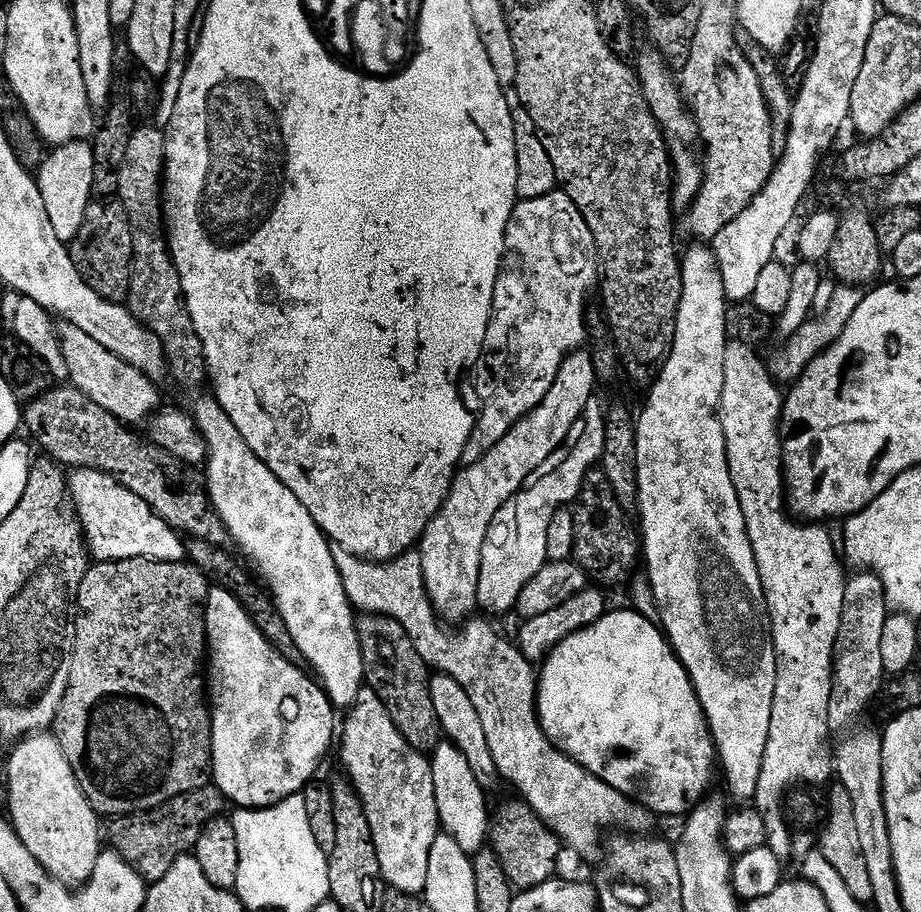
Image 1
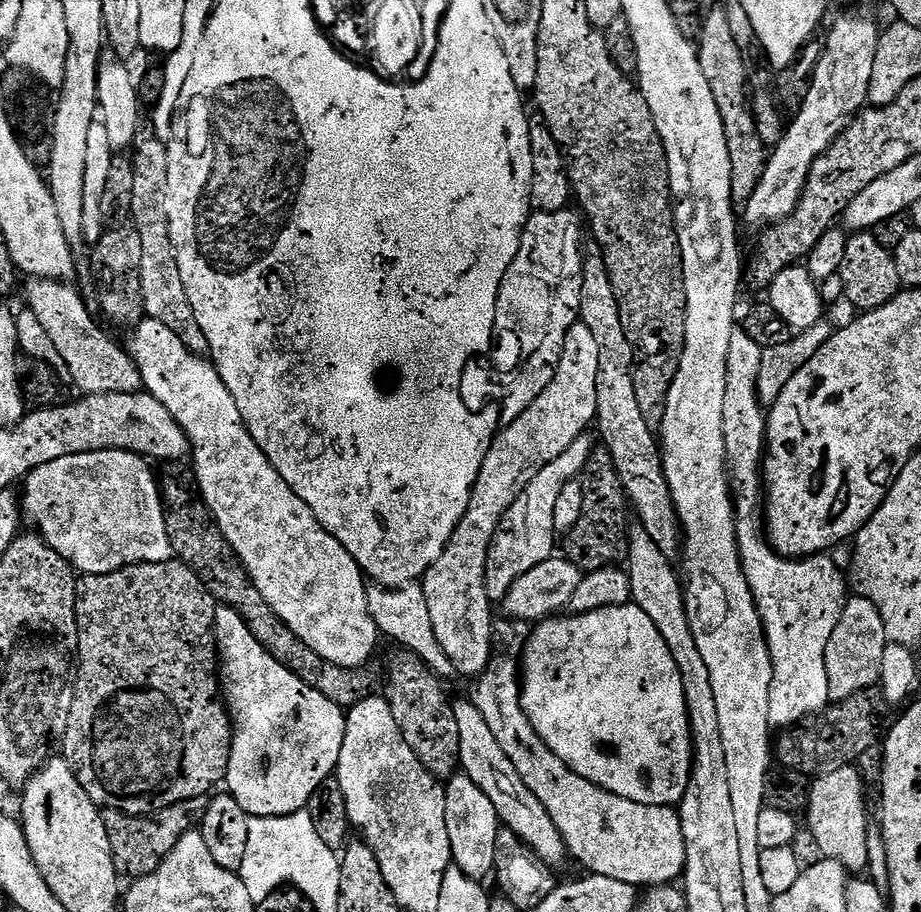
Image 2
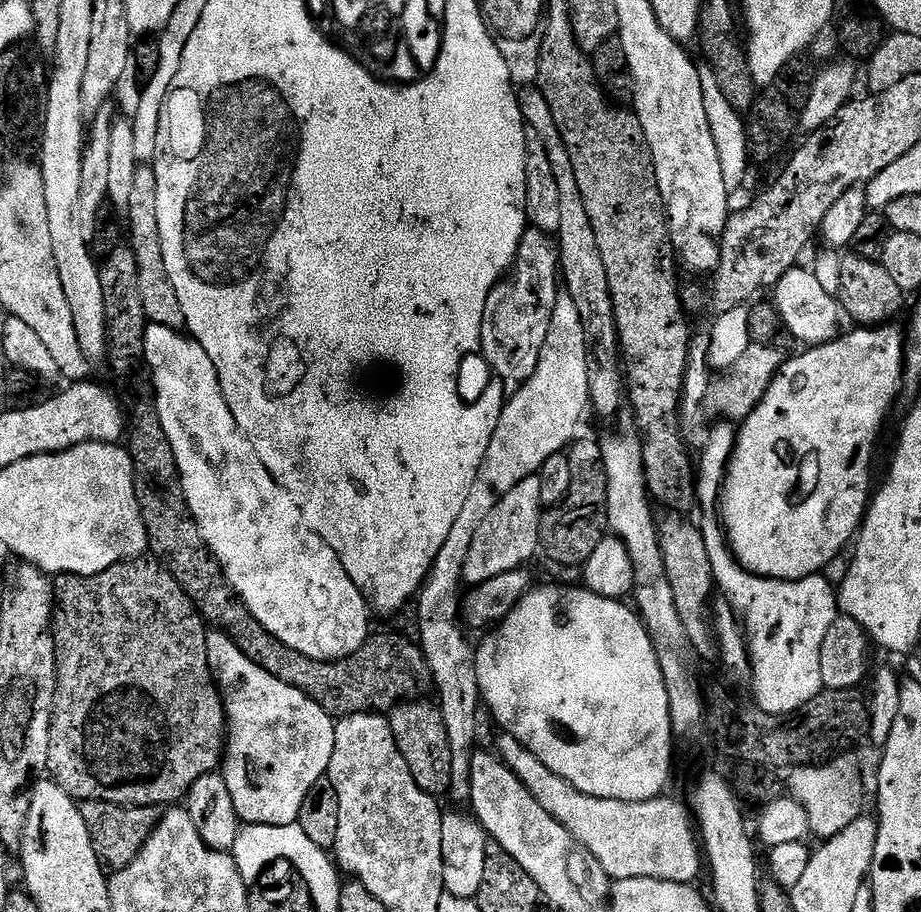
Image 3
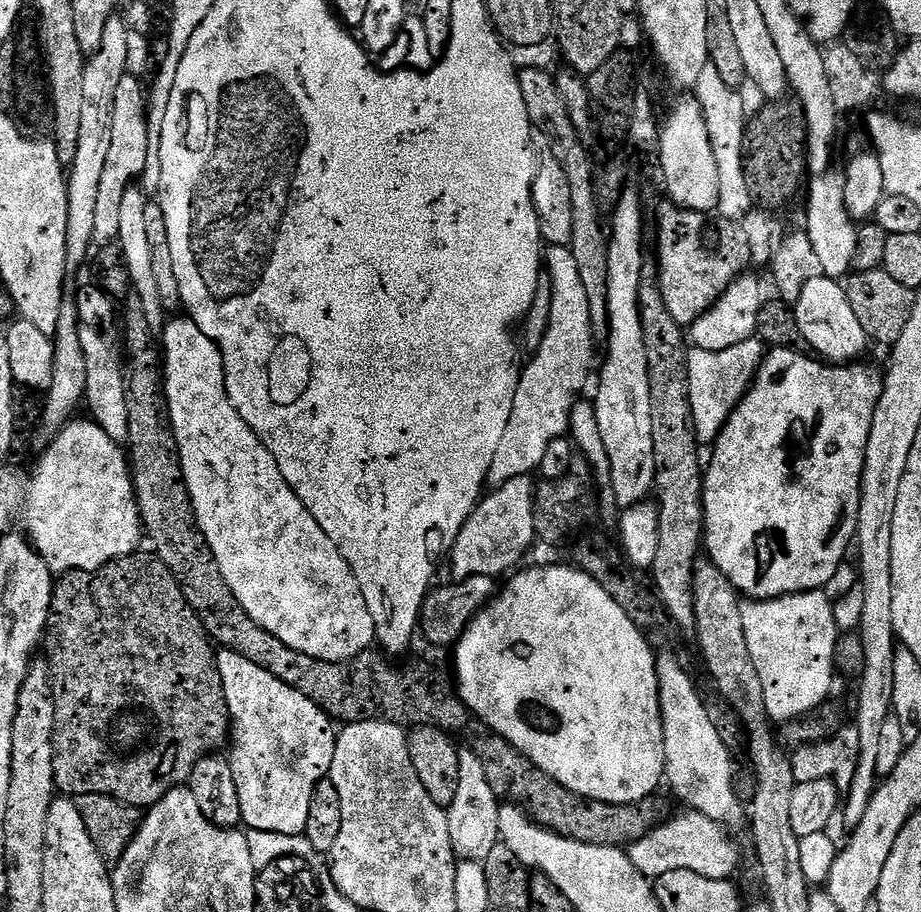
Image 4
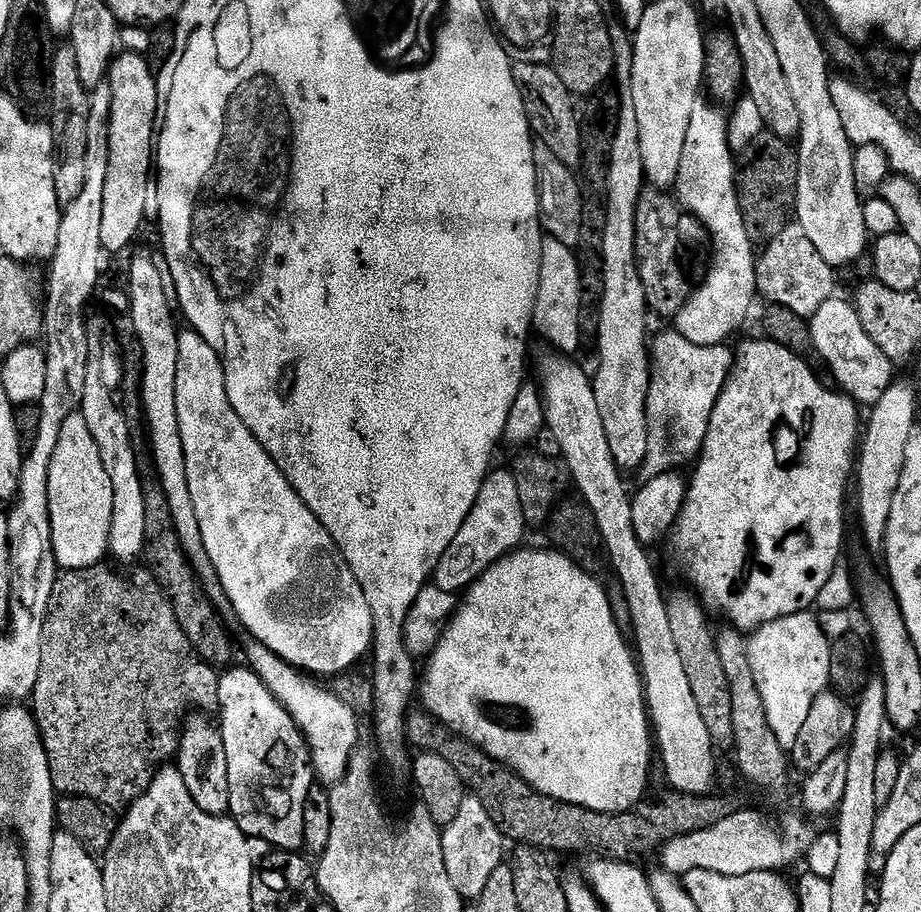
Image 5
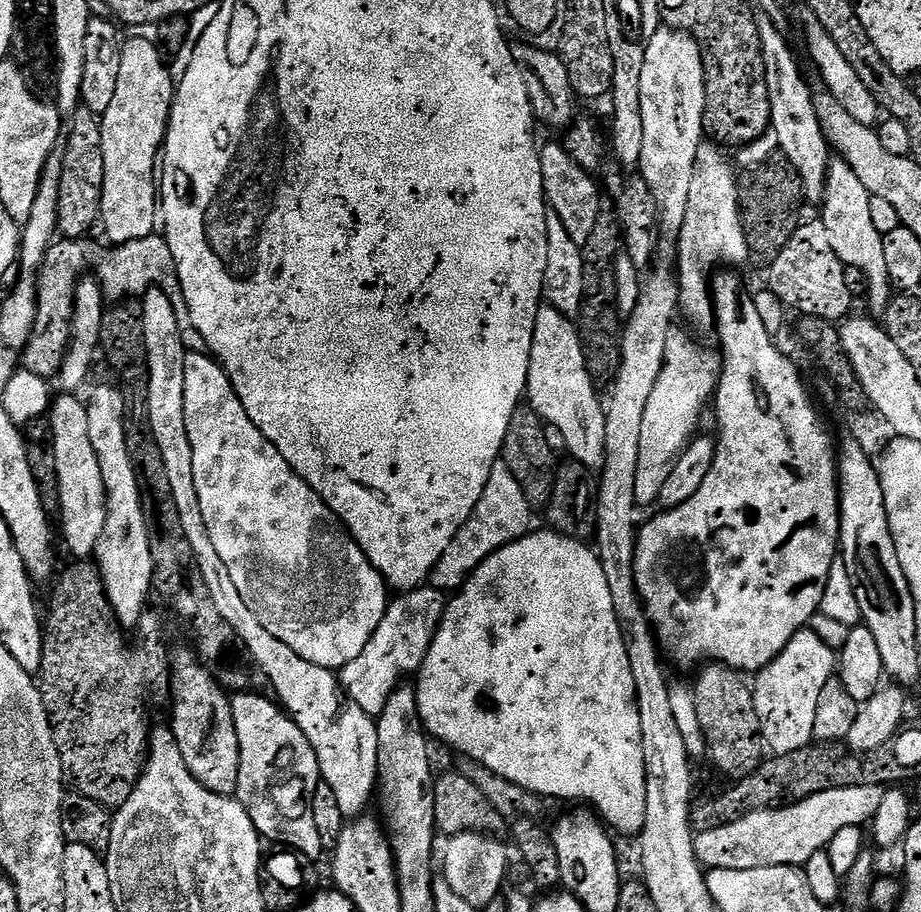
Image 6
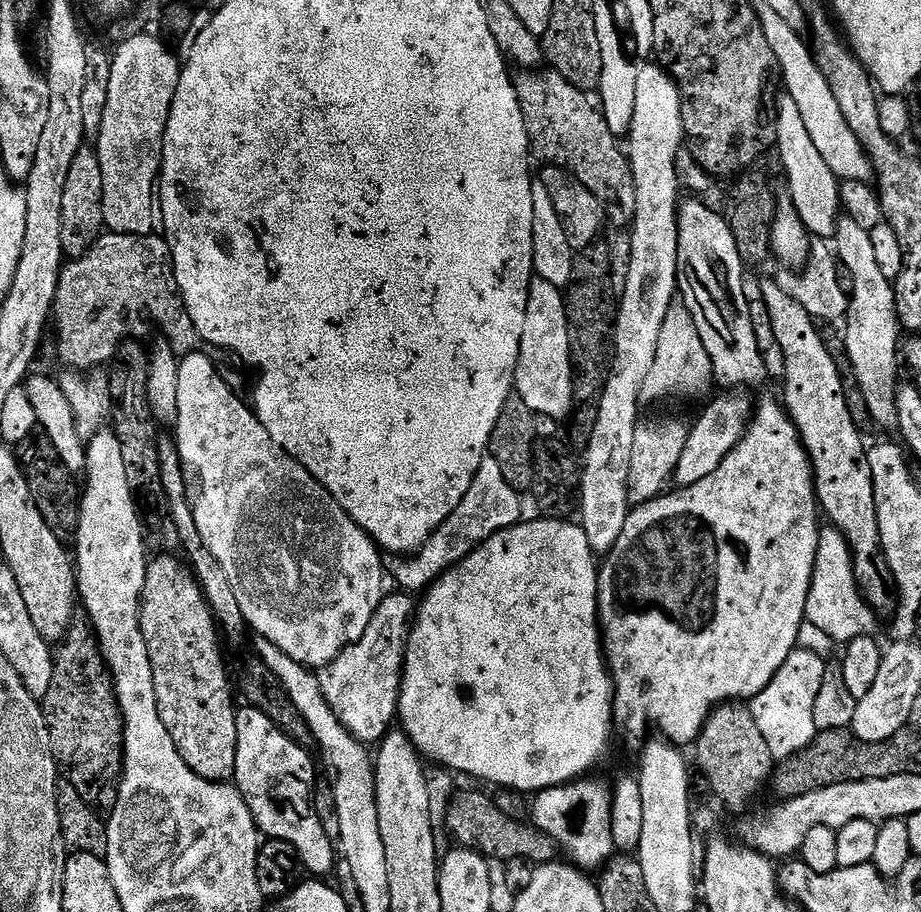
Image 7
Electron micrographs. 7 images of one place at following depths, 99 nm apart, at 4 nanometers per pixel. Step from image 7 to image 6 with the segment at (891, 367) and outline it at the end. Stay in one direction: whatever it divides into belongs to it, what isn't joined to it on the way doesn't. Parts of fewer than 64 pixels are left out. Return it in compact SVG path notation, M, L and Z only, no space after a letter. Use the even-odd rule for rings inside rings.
M843 162L829 163L826 168L826 179L822 184L822 201L824 200L824 220L822 227L837 260L849 268L861 268L868 279L868 292L874 299L883 301L889 295L888 275L882 262L882 234L870 220L870 193L858 182L852 169Z

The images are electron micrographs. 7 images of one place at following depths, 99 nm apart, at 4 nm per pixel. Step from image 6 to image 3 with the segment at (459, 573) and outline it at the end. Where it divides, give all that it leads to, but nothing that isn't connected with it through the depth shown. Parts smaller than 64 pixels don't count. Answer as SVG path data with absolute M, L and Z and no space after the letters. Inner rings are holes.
M520 488L510 490L486 514L486 522L478 526L478 534L474 534L474 542L470 542L470 554L466 554L463 583L475 586L490 578L498 578L498 574L513 572L516 568L524 568L532 555L537 555L540 546L540 518L542 505L536 494L520 496Z

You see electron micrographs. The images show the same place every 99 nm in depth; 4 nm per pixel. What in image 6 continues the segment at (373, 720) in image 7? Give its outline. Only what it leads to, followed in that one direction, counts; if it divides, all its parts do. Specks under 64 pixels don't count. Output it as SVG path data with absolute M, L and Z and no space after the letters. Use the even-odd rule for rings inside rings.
M421 586L397 596L400 597L397 600L395 597L389 603L388 609L384 611L382 622L378 622L378 630L374 630L370 642L366 642L366 650L362 650L362 654L358 654L358 658L354 658L354 662L350 662L345 668L339 669L338 672L338 684L346 693L347 699L351 700L353 704L356 704L361 711L371 718L379 718L382 710L386 710L386 702L397 683L395 680L403 672L415 673L419 669L421 662L424 660L424 655L428 652L436 627L444 616L446 596L438 588Z

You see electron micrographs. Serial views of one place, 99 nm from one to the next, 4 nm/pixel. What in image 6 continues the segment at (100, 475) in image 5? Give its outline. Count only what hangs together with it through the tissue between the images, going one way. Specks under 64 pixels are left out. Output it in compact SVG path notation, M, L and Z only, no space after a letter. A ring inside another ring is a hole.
M60 394L57 397L50 404L50 455L56 466L60 516L64 519L64 540L74 555L89 557L95 551L108 513L104 479L88 434L88 410L85 401L80 401L81 397L76 394Z

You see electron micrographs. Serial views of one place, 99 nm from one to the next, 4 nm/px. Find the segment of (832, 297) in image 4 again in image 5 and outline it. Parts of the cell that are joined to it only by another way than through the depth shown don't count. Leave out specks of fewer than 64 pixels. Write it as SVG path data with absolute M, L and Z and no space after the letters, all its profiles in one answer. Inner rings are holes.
M840 298L830 299L812 316L810 327L816 352L825 365L828 363L833 378L837 380L835 383L861 405L877 404L894 382L892 376L894 360L884 353L878 342L874 342L866 326L862 324L862 318L856 313L855 307L849 301L847 304Z

